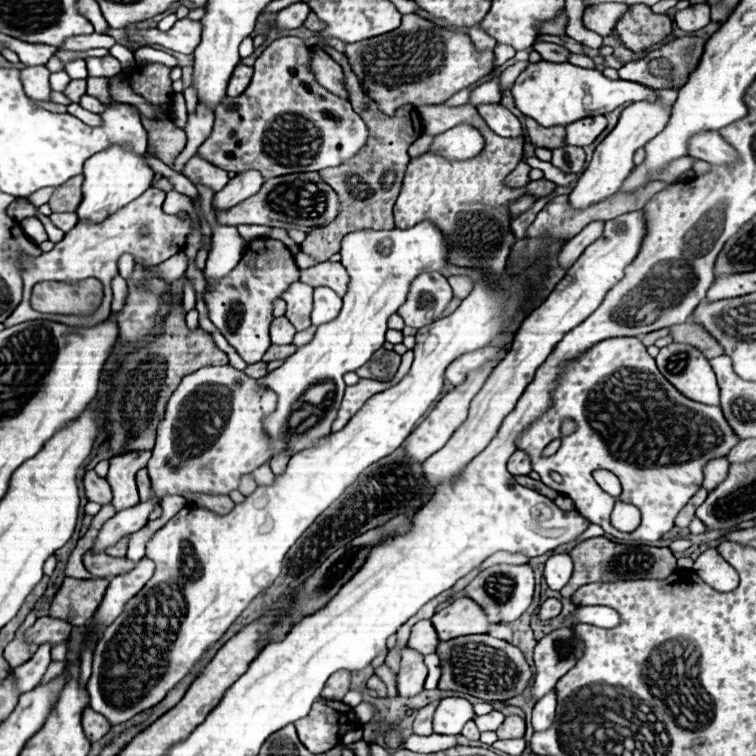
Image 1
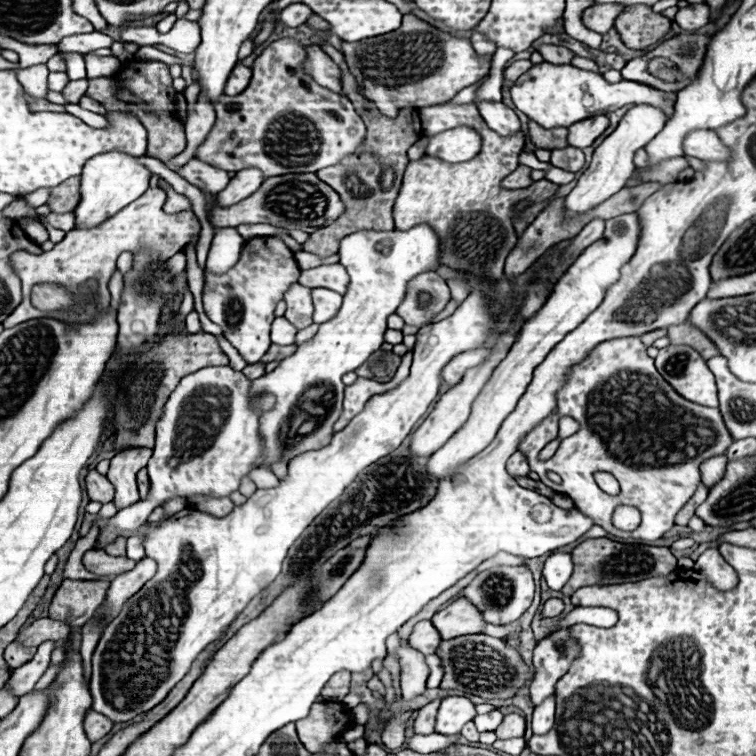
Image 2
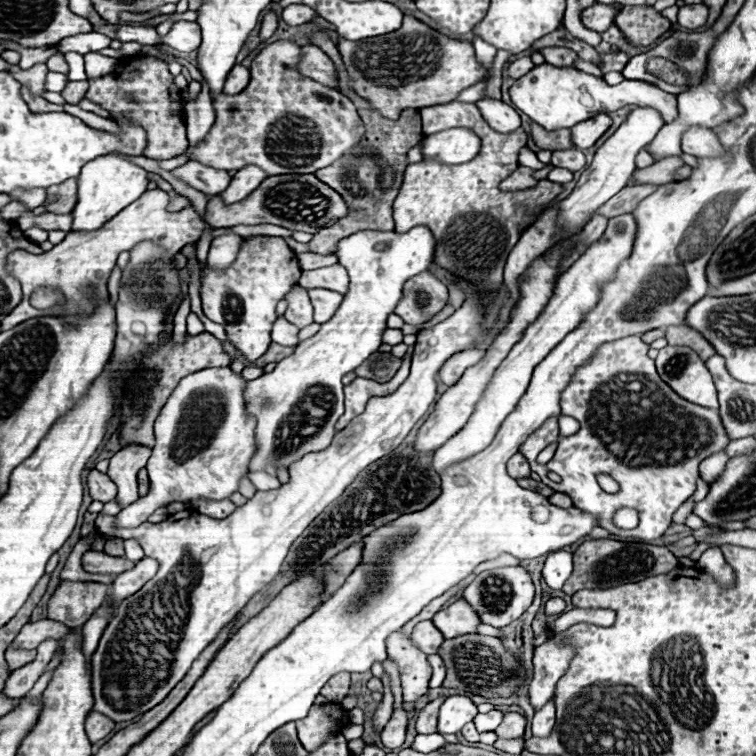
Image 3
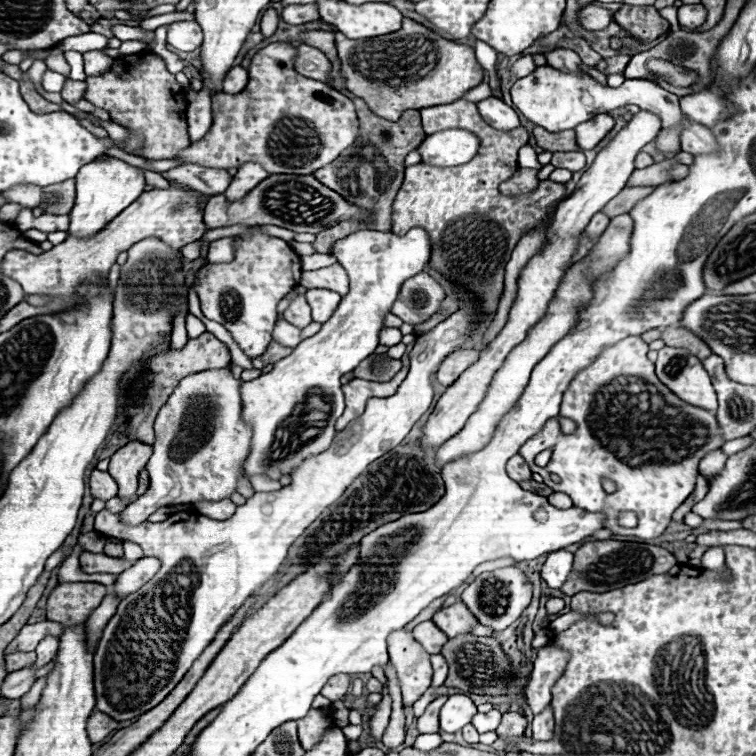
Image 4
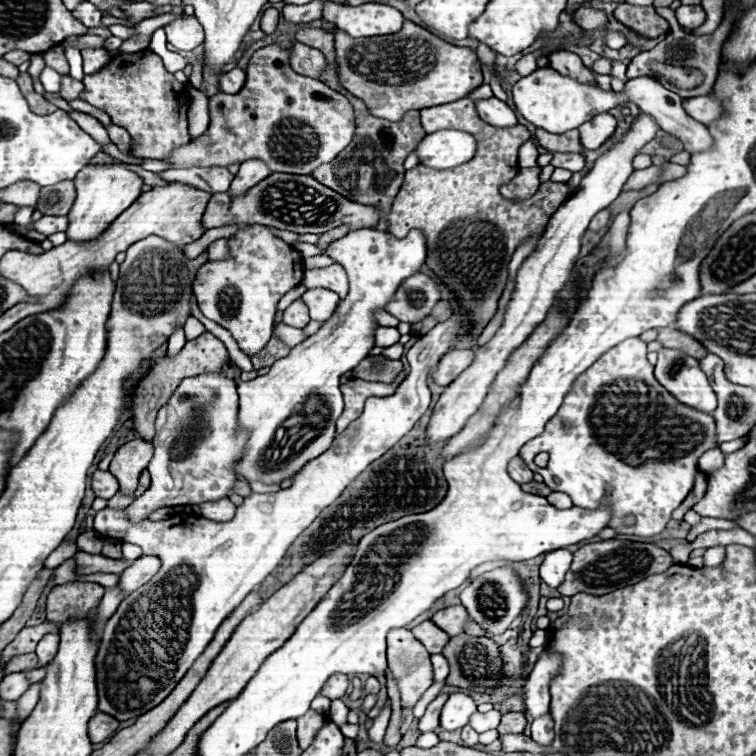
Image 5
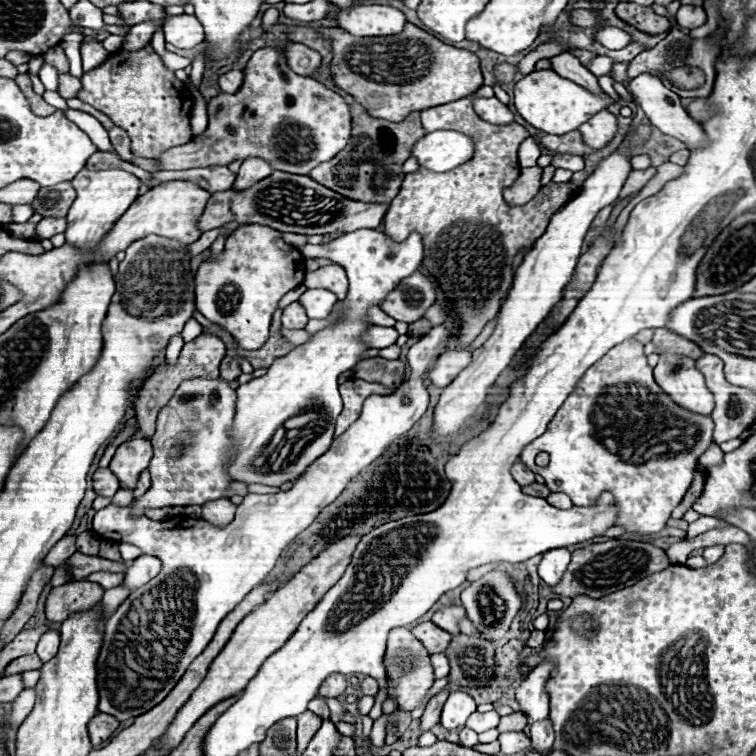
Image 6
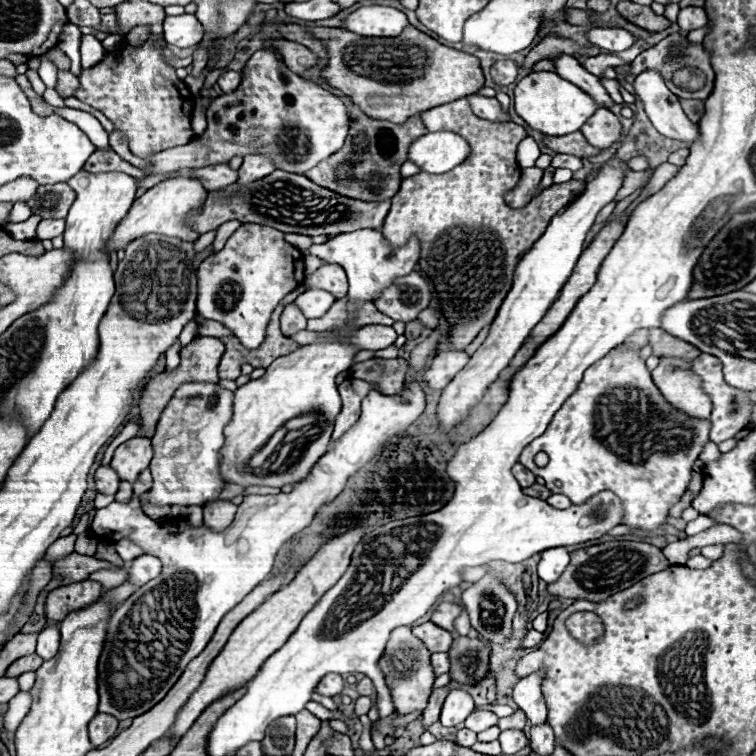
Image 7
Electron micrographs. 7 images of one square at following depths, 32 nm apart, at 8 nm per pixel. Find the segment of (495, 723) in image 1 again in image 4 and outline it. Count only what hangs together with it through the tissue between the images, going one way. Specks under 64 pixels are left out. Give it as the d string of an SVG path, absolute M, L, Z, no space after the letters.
M490 710L490 712L486 712L486 714L480 714L480 712L478 712L478 714L472 718L472 724L474 724L474 728L476 728L478 732L490 732L490 730L496 730L496 728L498 728L500 720L502 720L502 712Z

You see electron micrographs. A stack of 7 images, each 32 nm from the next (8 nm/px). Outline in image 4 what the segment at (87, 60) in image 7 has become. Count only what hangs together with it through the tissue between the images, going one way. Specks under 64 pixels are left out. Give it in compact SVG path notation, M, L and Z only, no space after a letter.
M92 50L92 52L84 52L84 68L86 68L86 76L96 76L96 74L104 74L106 70L110 70L110 66L114 64L114 58L102 54L100 50Z

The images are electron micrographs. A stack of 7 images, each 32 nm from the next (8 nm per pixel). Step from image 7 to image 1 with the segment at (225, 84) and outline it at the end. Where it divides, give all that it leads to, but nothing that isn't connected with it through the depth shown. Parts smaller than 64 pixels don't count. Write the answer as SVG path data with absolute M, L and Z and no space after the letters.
M238 64L228 84L228 96L240 96L248 88L250 80L252 80L252 68Z

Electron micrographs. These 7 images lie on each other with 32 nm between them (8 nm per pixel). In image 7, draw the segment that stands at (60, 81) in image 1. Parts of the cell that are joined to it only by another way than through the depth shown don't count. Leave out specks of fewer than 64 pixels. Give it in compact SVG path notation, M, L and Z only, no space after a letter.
M42 56L40 58L42 62L40 62L40 70L38 70L38 74L40 74L40 78L42 78L42 82L46 84L46 88L56 88L56 66L46 58L46 56Z

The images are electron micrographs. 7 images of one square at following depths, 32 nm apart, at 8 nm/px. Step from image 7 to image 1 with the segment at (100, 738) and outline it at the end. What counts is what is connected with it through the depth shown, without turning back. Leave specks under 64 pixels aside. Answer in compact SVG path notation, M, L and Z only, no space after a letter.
M86 708L86 710L82 712L82 726L84 726L84 734L88 736L90 742L100 740L100 738L110 730L108 720L106 720L102 714L94 712L92 708Z

